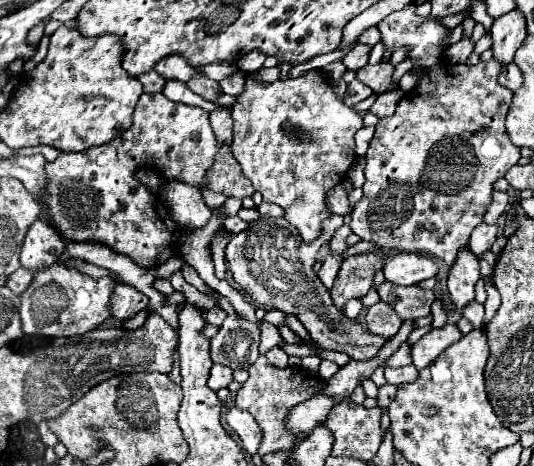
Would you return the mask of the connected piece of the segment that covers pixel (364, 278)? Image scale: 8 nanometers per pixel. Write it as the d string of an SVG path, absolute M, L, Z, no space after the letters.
M363 253L347 257L339 269L337 281L331 289L333 303L341 309L349 299L363 297L371 285L377 271L381 271L385 259L377 253Z

